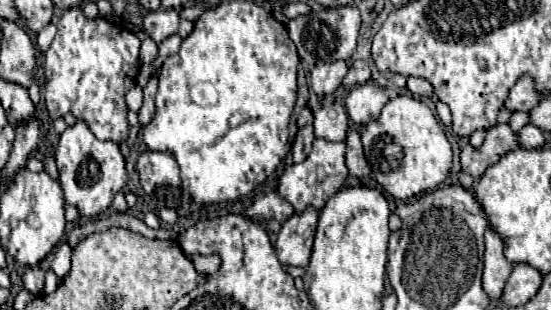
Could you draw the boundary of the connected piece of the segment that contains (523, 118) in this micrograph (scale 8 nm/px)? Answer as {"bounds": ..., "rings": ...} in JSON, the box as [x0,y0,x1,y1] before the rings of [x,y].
{"bounds":[509,112,529,132],"rings":[[[513,112],[509,118],[509,126],[513,132],[519,132],[525,124],[529,124],[529,114],[527,112]]]}

